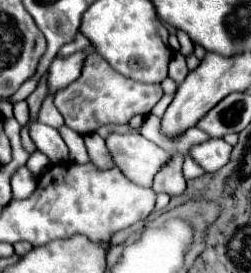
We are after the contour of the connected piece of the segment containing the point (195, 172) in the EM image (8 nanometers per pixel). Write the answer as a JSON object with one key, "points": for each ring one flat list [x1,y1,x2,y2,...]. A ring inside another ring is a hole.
{"points":[[187,156,185,162,183,162,183,174,185,174,187,180,191,180,191,178,199,178,199,176,203,176,205,170,201,170,201,166,197,166,197,162,193,162,193,160]]}

